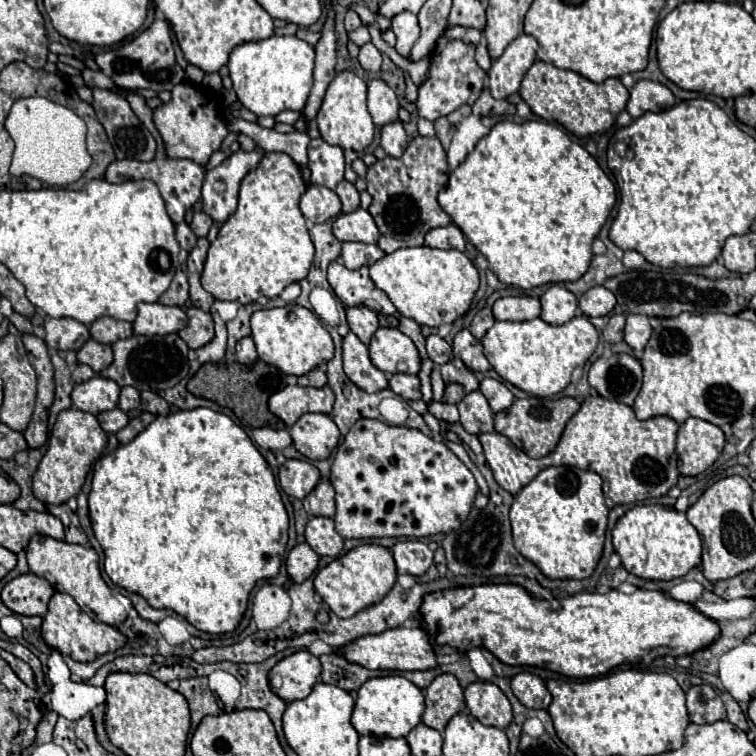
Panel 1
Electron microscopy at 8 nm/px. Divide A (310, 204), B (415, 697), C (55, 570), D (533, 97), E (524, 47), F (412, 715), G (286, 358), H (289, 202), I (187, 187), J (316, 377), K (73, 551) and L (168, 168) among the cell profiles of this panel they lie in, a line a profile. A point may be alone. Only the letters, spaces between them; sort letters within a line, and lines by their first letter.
A
B F
C K
D
E
G
H
I L
J

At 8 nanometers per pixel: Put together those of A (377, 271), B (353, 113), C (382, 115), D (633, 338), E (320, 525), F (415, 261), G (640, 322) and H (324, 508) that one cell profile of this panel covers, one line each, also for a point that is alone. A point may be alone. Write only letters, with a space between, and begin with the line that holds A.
A F
B
C
D G
E
H

